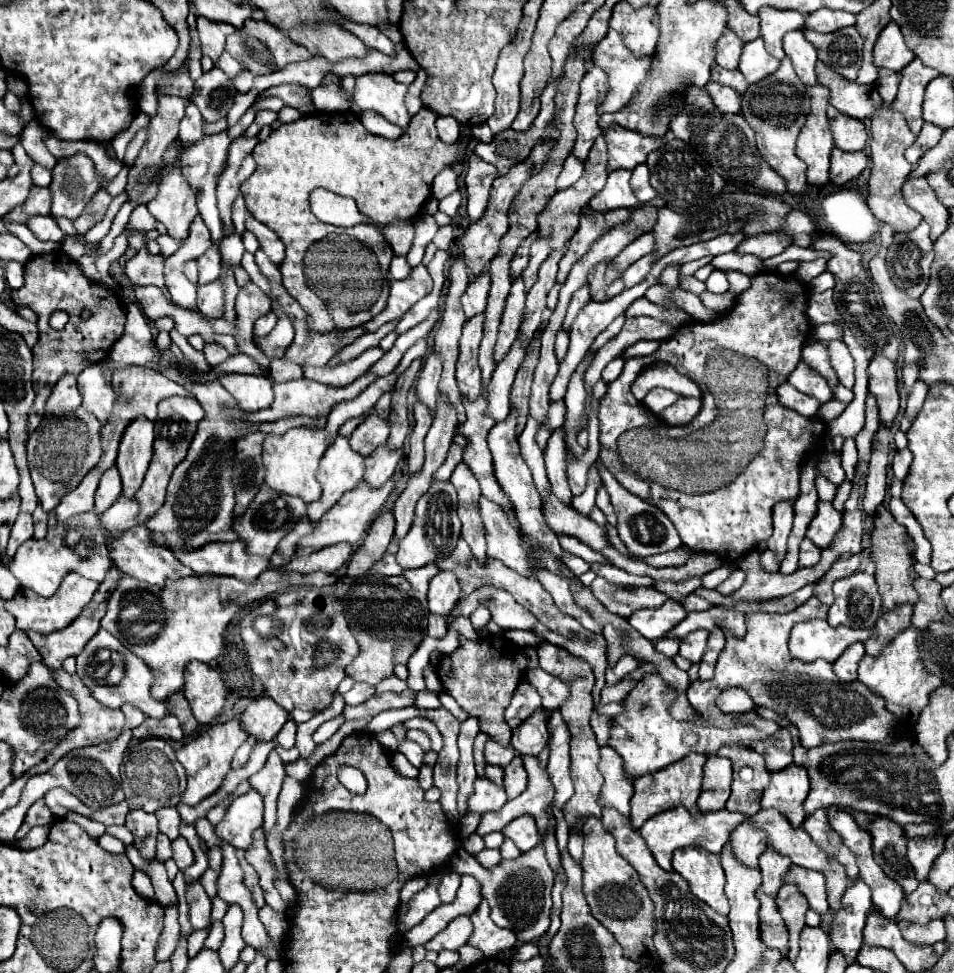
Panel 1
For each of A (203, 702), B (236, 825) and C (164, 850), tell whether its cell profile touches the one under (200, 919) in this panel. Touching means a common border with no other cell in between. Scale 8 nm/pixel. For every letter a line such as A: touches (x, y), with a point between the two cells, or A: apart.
A: apart
B: apart
C: apart

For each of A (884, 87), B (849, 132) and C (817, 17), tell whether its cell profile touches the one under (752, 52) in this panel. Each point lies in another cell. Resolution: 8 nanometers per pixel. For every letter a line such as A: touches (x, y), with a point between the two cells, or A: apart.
A: apart
B: apart
C: apart

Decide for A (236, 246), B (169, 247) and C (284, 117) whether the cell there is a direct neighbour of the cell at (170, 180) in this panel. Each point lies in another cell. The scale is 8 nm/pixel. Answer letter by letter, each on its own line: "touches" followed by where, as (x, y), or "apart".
A: apart
B: touches (173, 238)
C: apart

